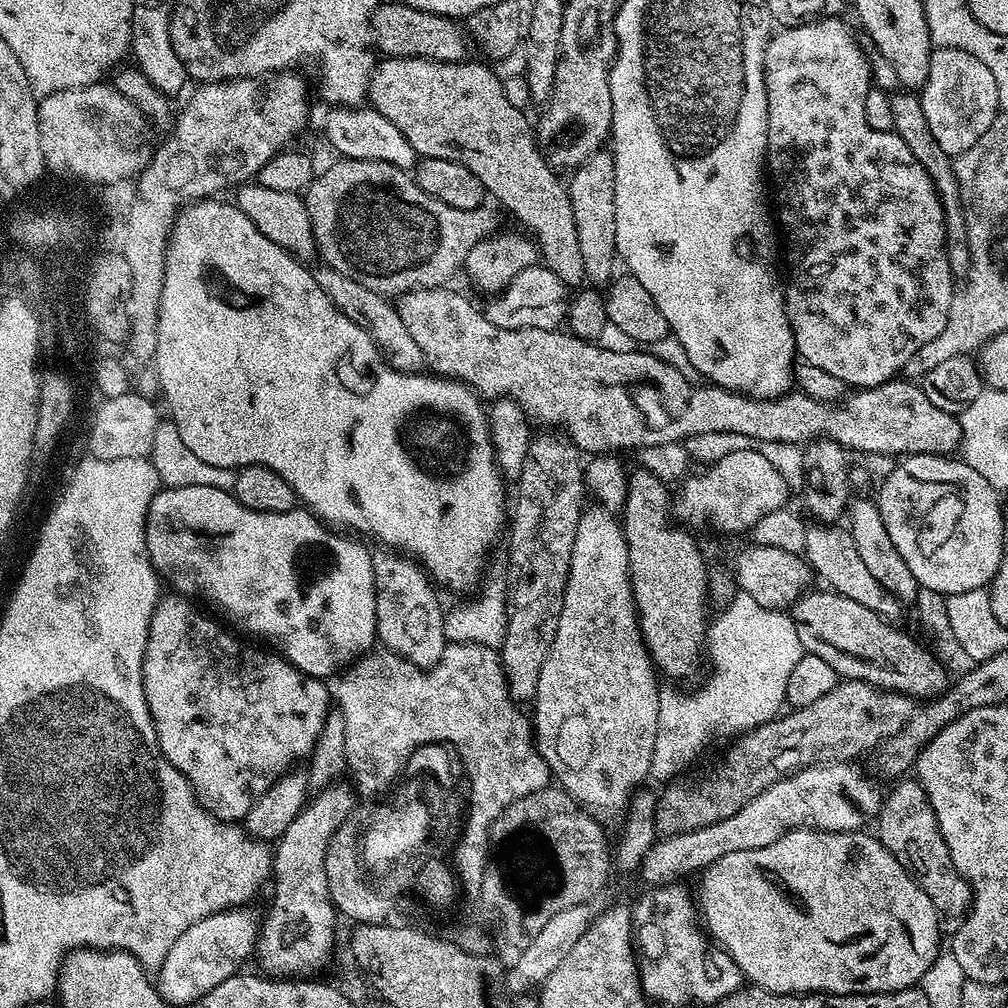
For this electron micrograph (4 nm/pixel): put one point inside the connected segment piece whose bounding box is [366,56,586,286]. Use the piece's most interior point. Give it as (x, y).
(456, 110)

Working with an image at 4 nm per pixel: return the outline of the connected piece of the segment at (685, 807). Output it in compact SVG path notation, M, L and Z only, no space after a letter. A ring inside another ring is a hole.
M841 679L835 686L834 690L830 690L830 694L822 694L822 698L818 698L814 702L810 702L810 706L802 706L801 708L792 708L791 710L785 711L783 714L785 716L780 716L777 720L772 720L773 718L765 719L763 722L757 723L756 728L753 732L748 732L724 757L720 760L720 765L717 766L713 772L708 772L705 776L700 776L697 780L692 780L689 784L676 784L677 782L672 782L667 785L668 788L663 793L659 793L658 799L656 801L656 831L661 837L673 836L674 834L682 834L683 832L693 832L698 830L702 826L710 826L714 822L719 820L725 820L730 818L730 814L734 814L738 810L742 810L742 806L746 806L746 802L750 802L750 798L754 798L758 794L762 794L762 790L766 790L770 786L774 786L774 782L782 782L782 778L786 778L790 774L798 774L798 770L803 768L809 768L815 764L831 764L834 760L846 760L849 762L855 761L856 756L860 756L863 752L868 752L877 749L884 741L889 740L894 734L898 734L902 729L907 726L910 722L910 718L918 710L918 704L915 699L911 696L904 696L900 692L888 692L884 688L875 688L872 684L867 684L861 680L846 680Z

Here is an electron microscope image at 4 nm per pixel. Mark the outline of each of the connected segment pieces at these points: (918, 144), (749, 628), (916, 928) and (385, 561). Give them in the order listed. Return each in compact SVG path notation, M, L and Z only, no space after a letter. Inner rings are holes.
M904 90L892 96L892 109L894 110L894 131L902 142L910 149L910 154L922 162L922 170L930 174L930 182L940 199L940 205L944 211L944 238L948 246L948 261L952 267L952 275L956 278L965 277L972 261L969 253L968 231L964 222L964 207L960 197L960 187L958 178L954 174L952 165L953 157L938 146L938 141L934 138L934 133L930 131L930 121L926 119L926 113L922 110L922 102L919 95L912 90ZM901 95L901 96L900 96Z
M737 591L723 605L720 617L711 621L706 641L707 659L712 659L712 673L708 684L697 692L679 692L679 687L665 687L658 706L658 730L654 742L651 779L668 782L678 767L699 750L705 742L707 728L732 726L736 720L732 711L737 708L751 722L760 722L769 715L772 704L783 709L786 701L786 682L794 666L804 657L802 642L798 642L798 630L787 611L767 608L754 602L750 594Z
M793 828L782 834L770 846L762 846L758 850L734 850L734 854L726 854L699 873L700 885L694 888L694 903L698 909L699 919L709 937L720 947L725 948L734 958L738 970L742 970L745 981L757 988L765 988L778 994L807 994L809 992L827 992L834 996L849 996L855 992L900 992L903 988L919 985L922 974L930 970L932 963L942 951L940 945L940 924L942 917L937 912L934 902L930 902L930 894L918 886L918 882L905 868L882 846L875 835L867 831L855 832L819 832L813 828Z
M395 550L379 551L372 552L376 587L376 634L379 643L387 651L406 658L419 668L431 668L440 661L446 643L446 633L443 630L445 609L440 608L440 600L436 597L437 589L411 556Z

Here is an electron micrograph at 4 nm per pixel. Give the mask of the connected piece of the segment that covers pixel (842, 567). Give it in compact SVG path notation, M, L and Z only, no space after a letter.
M812 522L806 527L806 546L803 557L811 571L816 572L825 580L831 591L842 594L846 598L854 598L854 602L862 602L870 610L874 610L886 620L899 621L902 604L892 593L888 593L882 584L870 574L865 567L861 555L851 537L849 529L842 526L833 526L831 523Z

